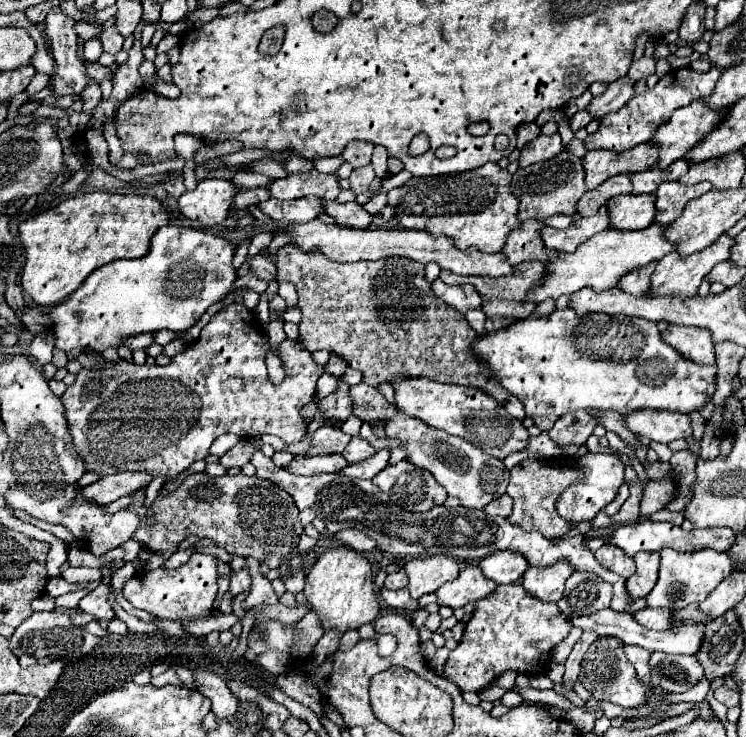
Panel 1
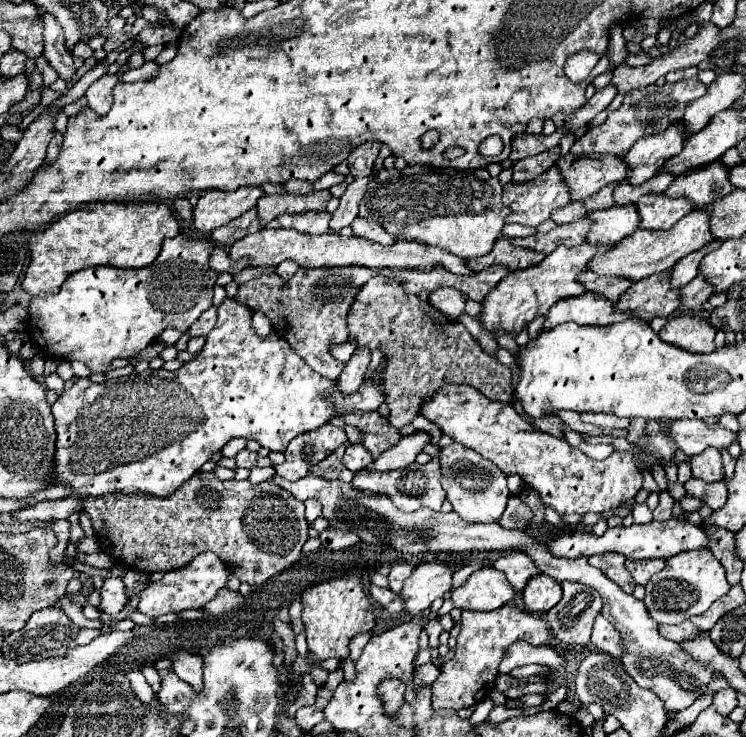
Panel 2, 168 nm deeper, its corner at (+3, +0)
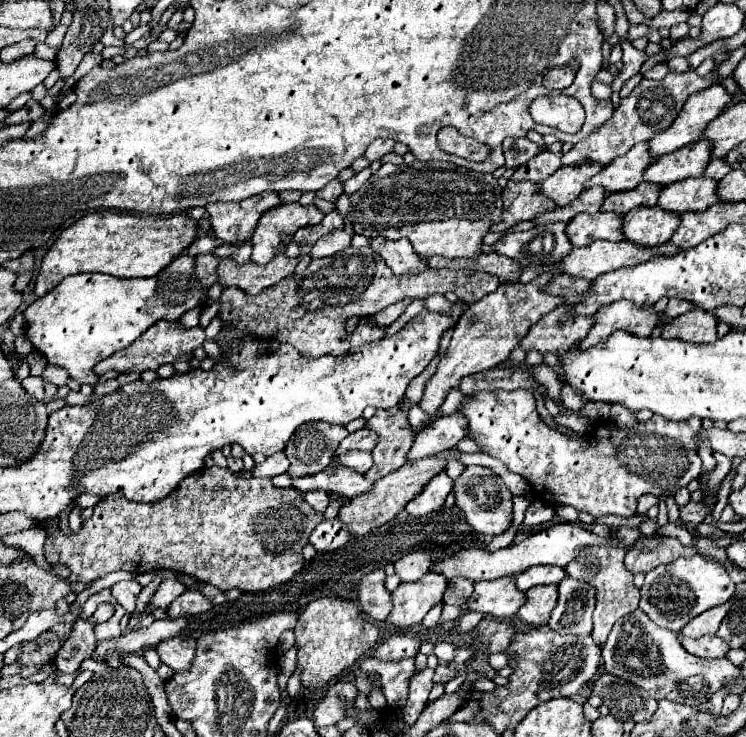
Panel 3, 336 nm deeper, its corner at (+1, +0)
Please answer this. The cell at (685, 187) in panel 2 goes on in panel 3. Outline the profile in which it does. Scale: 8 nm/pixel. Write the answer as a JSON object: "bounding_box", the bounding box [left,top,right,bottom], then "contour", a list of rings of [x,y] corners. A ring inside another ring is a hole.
{"bounding_box":[658,177,718,213],"contour":[[[710,177],[682,179],[668,187],[662,187],[658,205],[674,213],[704,211],[718,201],[716,187],[718,187],[718,181]]]}

